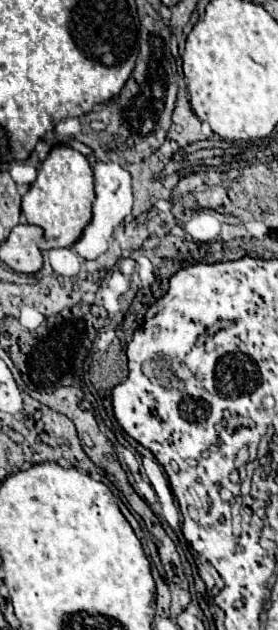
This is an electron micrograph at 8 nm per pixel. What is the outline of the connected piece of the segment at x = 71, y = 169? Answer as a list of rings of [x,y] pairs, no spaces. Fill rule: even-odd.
[[[55,147],[49,157],[39,165],[39,175],[31,189],[23,195],[21,209],[31,225],[43,227],[43,237],[39,245],[71,247],[91,221],[93,209],[93,171],[89,161],[71,147]]]

